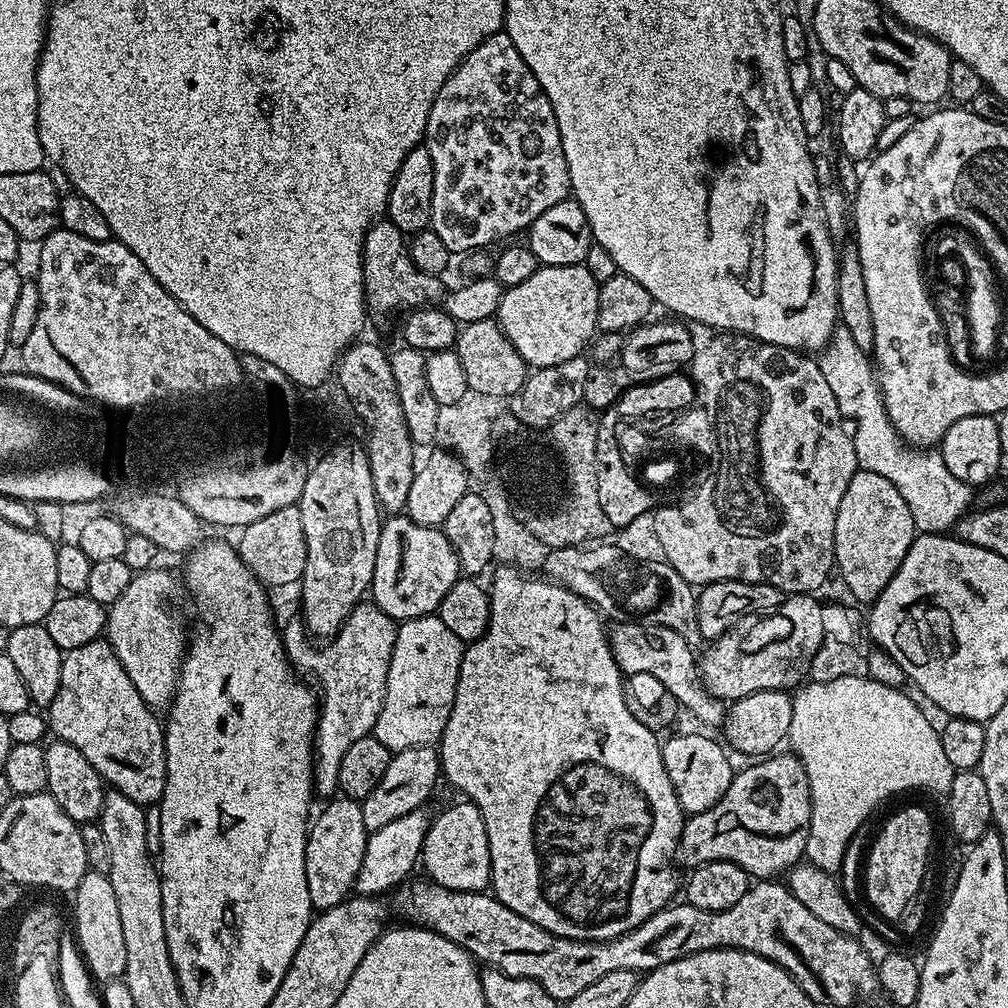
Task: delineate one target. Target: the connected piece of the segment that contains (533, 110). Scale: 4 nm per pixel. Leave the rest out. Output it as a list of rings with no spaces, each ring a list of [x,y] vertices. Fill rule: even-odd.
[[[501,30],[501,31],[499,31],[499,32],[495,32],[495,34],[493,34],[493,35],[492,35],[492,36],[491,36],[491,37],[490,37],[490,38],[486,38],[486,39],[485,39],[485,40],[483,40],[483,41],[482,41],[482,42],[481,42],[481,43],[480,43],[480,45],[478,45],[478,46],[477,46],[477,48],[475,48],[475,49],[474,49],[474,50],[470,50],[470,54],[469,54],[469,55],[468,55],[468,56],[467,56],[467,57],[466,57],[466,59],[464,59],[464,61],[463,61],[463,62],[461,62],[461,63],[460,63],[460,65],[459,65],[459,66],[458,66],[458,67],[456,67],[456,68],[455,68],[455,69],[454,69],[454,71],[453,71],[453,72],[452,72],[452,73],[451,73],[451,74],[450,74],[450,78],[446,78],[446,82],[445,82],[445,83],[444,83],[444,85],[443,85],[443,86],[442,86],[442,90],[438,90],[438,98],[434,98],[434,106],[433,106],[433,107],[432,107],[432,109],[431,109],[431,110],[430,110],[430,118],[429,118],[429,119],[428,119],[428,125],[427,125],[427,126],[426,126],[426,130],[425,130],[425,131],[424,131],[424,138],[423,138],[423,141],[422,141],[422,144],[423,144],[423,146],[424,146],[424,147],[425,147],[425,148],[428,148],[428,150],[429,150],[429,154],[430,154],[430,158],[432,158],[432,159],[433,159],[433,168],[434,168],[434,176],[433,176],[433,206],[432,206],[432,221],[431,221],[431,225],[430,225],[430,228],[431,228],[431,229],[432,229],[432,230],[433,230],[433,231],[435,231],[435,232],[436,232],[436,234],[437,234],[437,236],[438,236],[438,237],[440,237],[440,238],[442,238],[442,243],[443,243],[443,245],[444,245],[444,246],[446,246],[446,247],[447,247],[447,248],[448,248],[448,249],[449,249],[449,251],[450,251],[450,252],[451,252],[451,253],[452,253],[452,254],[458,254],[458,252],[468,252],[468,251],[470,251],[470,250],[471,250],[471,248],[484,248],[484,247],[486,247],[486,246],[487,246],[487,244],[492,244],[492,243],[494,243],[494,242],[495,242],[495,240],[504,240],[504,239],[505,239],[505,240],[504,240],[504,241],[507,241],[507,240],[508,240],[508,239],[509,239],[509,238],[512,238],[512,237],[508,237],[508,238],[507,238],[507,236],[512,236],[512,235],[514,235],[514,234],[515,234],[515,232],[520,232],[520,233],[523,233],[523,232],[524,232],[524,231],[525,231],[525,230],[526,230],[526,229],[527,229],[527,228],[528,228],[528,227],[529,227],[529,226],[531,226],[531,224],[533,224],[533,222],[534,222],[534,221],[535,221],[535,220],[536,220],[536,219],[537,219],[537,218],[538,218],[538,214],[542,214],[542,213],[543,213],[543,212],[545,212],[545,211],[546,211],[546,210],[550,210],[550,206],[554,206],[554,205],[555,205],[555,204],[557,204],[557,203],[558,203],[558,202],[562,202],[562,201],[563,201],[563,200],[566,200],[566,199],[569,199],[569,196],[570,196],[570,185],[569,185],[569,182],[568,182],[568,167],[567,167],[567,166],[566,166],[566,154],[562,154],[562,138],[561,138],[561,137],[560,137],[560,135],[559,135],[559,134],[558,134],[558,122],[557,122],[557,121],[556,121],[556,119],[555,119],[555,118],[554,118],[554,110],[553,110],[553,109],[552,109],[552,107],[551,107],[551,106],[550,106],[550,102],[549,102],[549,101],[548,101],[548,99],[547,99],[547,98],[546,98],[546,94],[545,94],[545,93],[544,93],[544,91],[543,91],[543,90],[542,90],[542,86],[541,86],[541,85],[540,85],[540,83],[539,83],[539,82],[538,82],[538,78],[534,78],[534,74],[533,74],[533,73],[532,73],[532,71],[531,71],[531,70],[530,70],[530,66],[526,66],[526,62],[525,62],[525,61],[524,61],[524,59],[523,59],[523,58],[522,58],[522,54],[518,54],[518,46],[514,46],[514,42],[513,42],[513,41],[512,41],[512,40],[511,40],[511,38],[509,38],[509,37],[508,37],[508,33],[507,33],[507,31],[504,31],[504,30]]]

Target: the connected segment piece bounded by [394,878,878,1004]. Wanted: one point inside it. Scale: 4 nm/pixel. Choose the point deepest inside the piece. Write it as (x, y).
(768, 921)

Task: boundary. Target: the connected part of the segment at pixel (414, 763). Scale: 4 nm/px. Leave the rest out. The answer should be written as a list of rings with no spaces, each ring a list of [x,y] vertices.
[[[423,744],[395,753],[390,766],[386,766],[386,774],[382,774],[382,782],[378,782],[368,797],[360,801],[362,822],[366,822],[368,833],[382,830],[382,826],[395,822],[397,818],[424,808],[436,788],[436,779],[441,776],[440,754],[433,745]]]

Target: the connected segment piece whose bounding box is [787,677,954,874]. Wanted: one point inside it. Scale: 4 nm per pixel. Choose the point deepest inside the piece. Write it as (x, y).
(859, 741)

